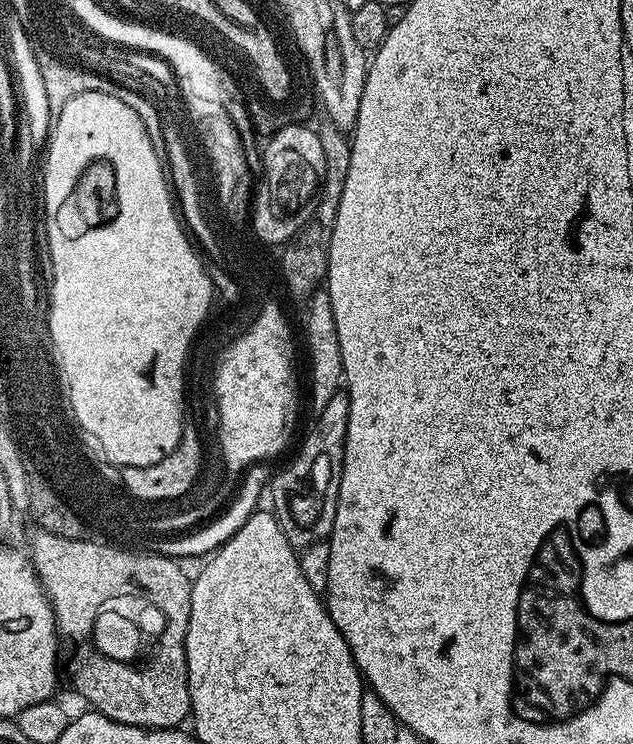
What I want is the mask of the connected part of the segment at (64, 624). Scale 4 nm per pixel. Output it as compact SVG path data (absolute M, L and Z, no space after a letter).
M43 530L37 532L30 559L51 602L57 633L61 637L66 636L72 643L79 644L89 639L98 617L94 608L98 608L102 600L114 594L128 594L140 586L144 588L144 584L132 584L132 588L124 588L124 592L112 592L112 588L120 588L120 572L124 572L124 564L128 564L128 560L136 560L135 549L113 543L58 537Z

